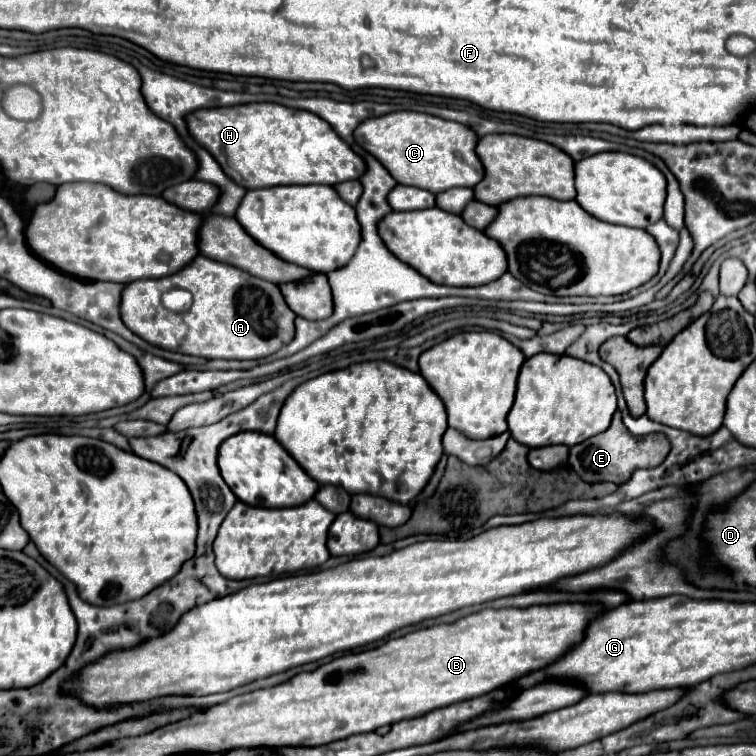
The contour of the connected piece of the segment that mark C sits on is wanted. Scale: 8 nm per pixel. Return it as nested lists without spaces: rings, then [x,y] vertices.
[[[402,110],[360,122],[354,138],[356,144],[370,152],[398,184],[424,188],[432,194],[454,186],[472,188],[484,176],[484,168],[474,152],[478,136],[458,122]]]

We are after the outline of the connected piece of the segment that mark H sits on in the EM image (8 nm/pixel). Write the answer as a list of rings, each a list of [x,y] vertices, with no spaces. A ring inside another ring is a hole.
[[[272,102],[204,108],[188,114],[188,132],[220,164],[224,174],[246,190],[280,184],[328,184],[358,180],[366,172],[364,160],[338,134],[306,110]]]

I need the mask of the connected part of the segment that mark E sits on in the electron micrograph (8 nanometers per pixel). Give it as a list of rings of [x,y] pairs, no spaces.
[[[616,410],[614,412],[614,418],[612,418],[612,424],[606,432],[598,434],[598,436],[592,436],[588,438],[586,442],[582,444],[576,444],[570,448],[568,452],[568,462],[570,466],[574,468],[574,472],[586,480],[586,482],[614,482],[614,484],[624,484],[626,480],[630,480],[632,472],[638,470],[638,468],[654,468],[658,464],[662,464],[666,460],[666,456],[670,454],[670,440],[664,436],[664,434],[658,434],[662,440],[660,446],[662,446],[662,452],[650,452],[652,444],[656,446],[656,442],[652,442],[654,438],[652,436],[646,436],[646,438],[638,438],[634,434],[628,432],[628,428],[622,424],[622,418],[620,418],[620,412]]]

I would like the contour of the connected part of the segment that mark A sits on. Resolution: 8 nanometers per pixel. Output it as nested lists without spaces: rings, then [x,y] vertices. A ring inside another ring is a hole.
[[[196,256],[184,270],[160,280],[136,280],[124,286],[120,308],[124,324],[148,344],[188,356],[232,354],[232,358],[224,360],[258,360],[294,338],[296,314],[288,308],[276,284],[206,256]],[[170,288],[184,288],[194,296],[190,310],[176,314],[162,306],[160,296]]]

